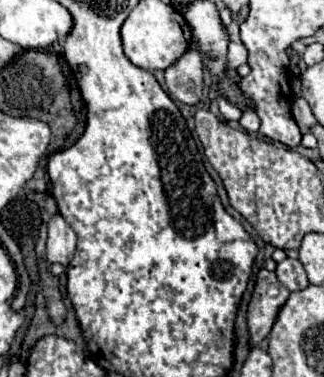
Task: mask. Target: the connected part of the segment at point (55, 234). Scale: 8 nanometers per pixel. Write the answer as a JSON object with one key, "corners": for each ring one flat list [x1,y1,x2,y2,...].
{"corners":[[59,213,53,215,47,229,47,261,61,263,67,267,69,261,73,259,75,245,77,245,75,231]]}

